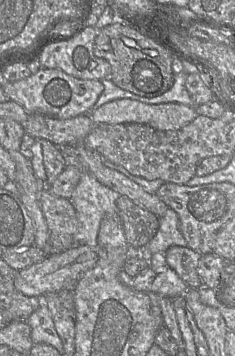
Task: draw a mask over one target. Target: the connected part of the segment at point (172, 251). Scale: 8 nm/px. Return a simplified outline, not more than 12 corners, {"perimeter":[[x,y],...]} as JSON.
{"perimeter":[[172,246],[165,264],[189,288],[203,287],[197,274],[201,255]]}

